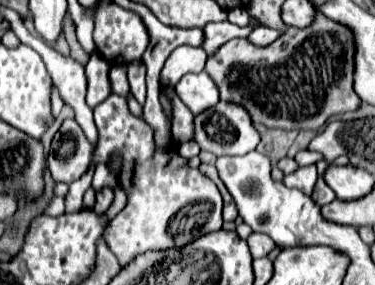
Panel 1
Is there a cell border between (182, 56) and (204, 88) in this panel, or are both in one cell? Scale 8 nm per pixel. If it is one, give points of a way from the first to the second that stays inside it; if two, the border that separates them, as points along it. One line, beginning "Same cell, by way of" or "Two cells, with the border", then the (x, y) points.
Two cells, with the border (173, 92), (177, 83), (185, 75), (200, 73), (204, 70)

